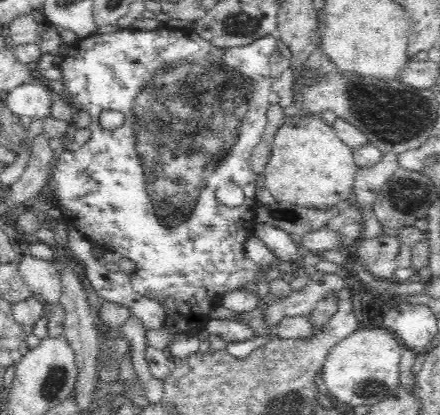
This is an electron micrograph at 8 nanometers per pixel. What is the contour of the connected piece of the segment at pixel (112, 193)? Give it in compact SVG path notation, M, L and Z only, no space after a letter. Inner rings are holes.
M159 26L156 30L128 28L106 34L98 34L95 32L95 34L91 34L91 36L88 36L87 38L78 38L77 40L75 40L71 45L69 45L69 51L64 54L64 60L60 66L61 71L63 71L63 85L66 92L68 93L70 102L74 105L74 107L83 108L87 110L87 112L89 112L89 114L91 115L91 123L88 126L89 130L91 131L91 136L90 139L84 145L82 145L79 150L65 150L65 152L59 156L59 160L56 162L56 164L53 164L53 169L50 173L51 180L47 182L44 191L56 201L56 204L59 205L59 208L63 211L62 218L66 222L73 224L73 226L75 226L75 228L77 228L79 232L85 235L86 239L89 240L90 243L107 251L119 252L121 256L123 256L124 258L129 258L129 260L131 260L131 262L135 264L135 270L131 274L131 285L133 285L133 289L135 289L135 292L147 298L155 299L155 301L157 301L157 303L159 303L159 305L163 307L163 311L165 311L165 324L163 324L163 328L160 328L159 330L149 330L146 328L146 344L149 346L154 346L155 348L159 348L159 350L163 350L163 352L165 352L168 357L168 346L169 344L171 344L171 340L173 340L175 336L179 336L179 334L183 334L183 332L192 333L198 330L205 329L207 323L211 320L209 312L211 312L213 308L217 308L217 306L222 306L223 297L228 292L245 288L250 290L254 286L254 284L257 284L257 282L259 282L259 279L263 278L263 268L259 267L259 263L251 260L247 256L245 250L247 240L249 240L249 237L253 236L254 226L256 223L255 220L257 216L256 208L258 206L257 201L255 200L256 174L251 168L250 160L252 150L257 146L257 144L259 144L260 139L264 135L264 130L267 124L268 108L271 105L271 102L269 101L269 94L271 94L271 85L274 81L271 78L270 56L273 50L277 48L277 41L278 36L276 34L271 34L264 36L263 38L259 38L259 40L255 40L255 42L252 42L247 46L240 46L235 48L219 48L213 46L209 41L206 41L197 31L193 30L192 28L173 28L168 26ZM106 110L115 110L117 112L122 112L125 115L125 122L123 123L123 126L119 126L119 128L114 128L113 130L108 131L106 129L103 129L101 123L99 123L99 114L101 114L101 111ZM228 181L234 183L235 185L238 185L244 190L245 200L240 207L228 208L223 203L220 203L216 197L216 191L218 190L218 188Z

